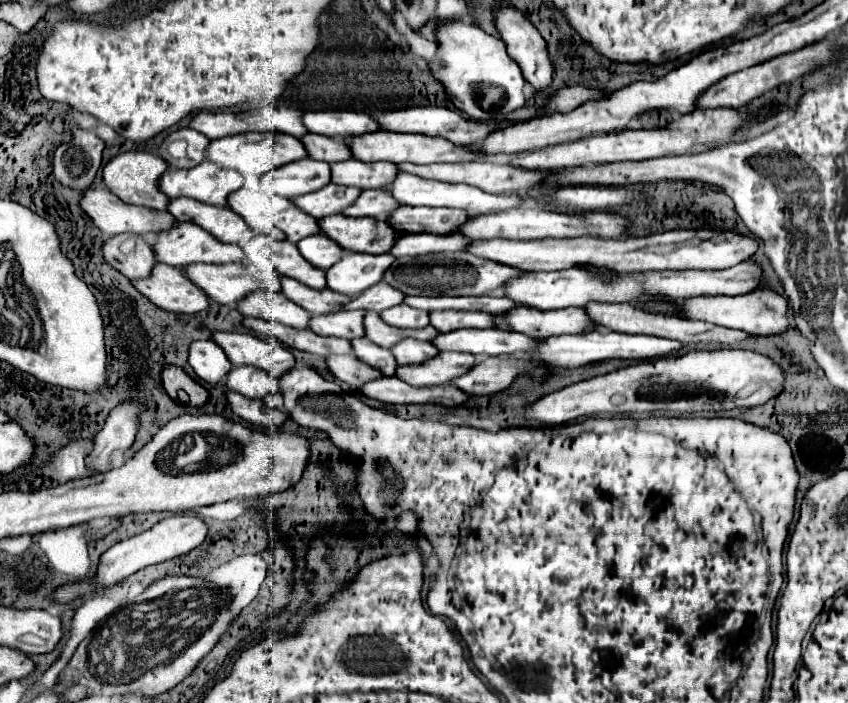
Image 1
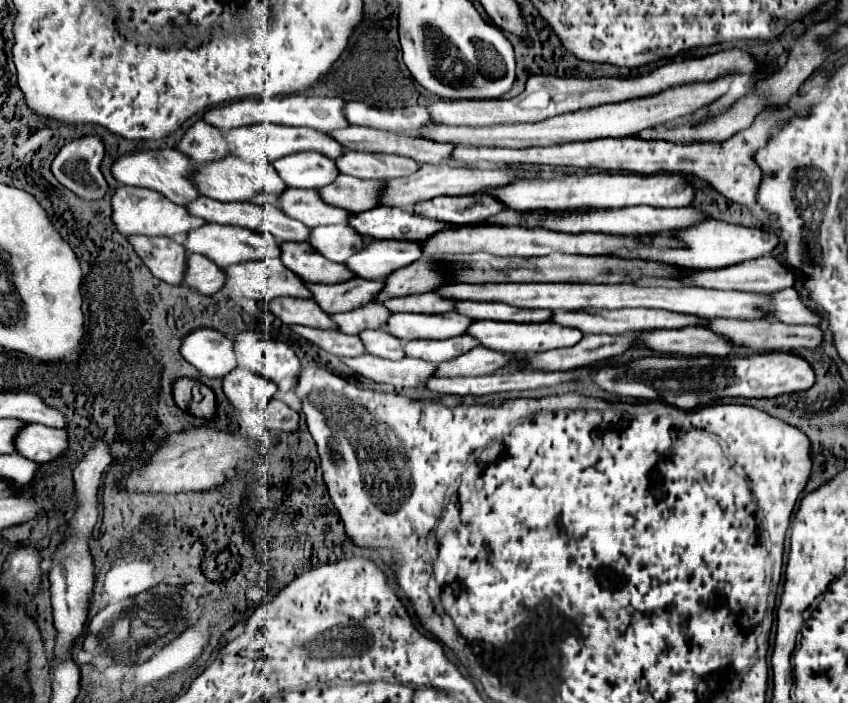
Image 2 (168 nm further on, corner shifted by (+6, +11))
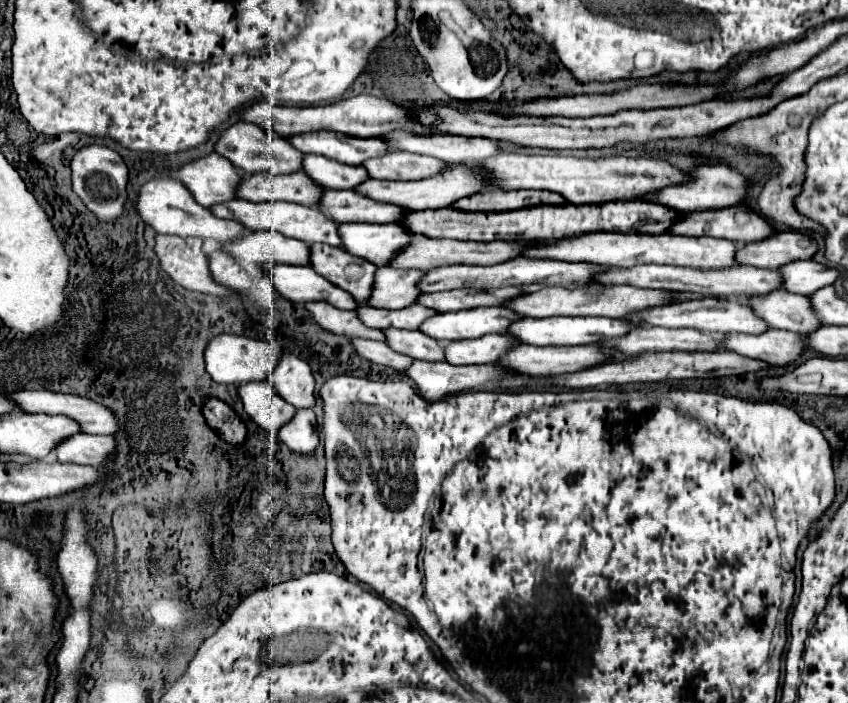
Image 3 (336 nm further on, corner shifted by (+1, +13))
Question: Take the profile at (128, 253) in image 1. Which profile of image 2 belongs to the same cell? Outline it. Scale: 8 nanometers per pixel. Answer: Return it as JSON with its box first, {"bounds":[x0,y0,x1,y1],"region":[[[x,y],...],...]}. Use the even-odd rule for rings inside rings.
{"bounds":[129,237,187,285],"region":[[[129,237],[133,249],[151,273],[171,285],[179,285],[187,269],[187,251],[169,237]]]}

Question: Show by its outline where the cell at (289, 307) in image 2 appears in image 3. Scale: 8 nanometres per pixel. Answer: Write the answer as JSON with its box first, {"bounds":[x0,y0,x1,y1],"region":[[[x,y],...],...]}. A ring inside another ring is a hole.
{"bounds":[306,303,382,341],"region":[[[306,303],[306,311],[310,311],[312,319],[326,331],[346,335],[346,337],[364,337],[382,341],[380,329],[370,329],[362,325],[354,311],[342,311],[338,307],[330,307],[330,303]]]}

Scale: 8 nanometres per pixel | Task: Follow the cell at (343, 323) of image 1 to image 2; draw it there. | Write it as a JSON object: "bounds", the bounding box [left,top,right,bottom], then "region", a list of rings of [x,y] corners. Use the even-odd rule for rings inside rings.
{"bounds":[333,303,391,335],"region":[[[369,303],[361,309],[333,315],[339,329],[347,335],[359,335],[365,329],[383,329],[389,317],[391,317],[391,311],[385,309],[383,303]]]}

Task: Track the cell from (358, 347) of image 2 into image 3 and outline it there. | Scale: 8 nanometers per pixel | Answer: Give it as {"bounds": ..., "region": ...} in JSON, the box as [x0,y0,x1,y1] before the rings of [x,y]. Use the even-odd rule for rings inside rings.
{"bounds":[350,339,410,371],"region":[[[350,339],[352,347],[356,349],[356,353],[376,365],[384,365],[384,367],[392,367],[396,371],[402,371],[406,367],[406,363],[410,363],[410,357],[398,355],[394,353],[390,347],[386,347],[384,341],[368,341],[368,339]]]}

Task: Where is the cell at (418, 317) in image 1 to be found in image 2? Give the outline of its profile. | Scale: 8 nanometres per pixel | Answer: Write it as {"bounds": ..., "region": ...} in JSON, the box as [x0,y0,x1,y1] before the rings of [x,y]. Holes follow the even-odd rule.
{"bounds":[385,293,455,313],"region":[[[439,293],[393,297],[385,301],[387,309],[407,311],[407,313],[445,313],[445,311],[453,311],[453,305],[455,305],[455,299],[441,297]]]}

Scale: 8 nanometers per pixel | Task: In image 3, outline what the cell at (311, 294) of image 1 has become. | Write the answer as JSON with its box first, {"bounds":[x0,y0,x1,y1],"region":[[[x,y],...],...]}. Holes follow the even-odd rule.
{"bounds":[368,267,422,309],"region":[[[378,267],[374,273],[374,285],[372,285],[372,293],[368,299],[370,307],[378,307],[378,309],[400,309],[400,307],[408,307],[412,303],[416,303],[418,297],[418,289],[416,283],[420,281],[422,271],[418,269],[390,269],[390,267]]]}

